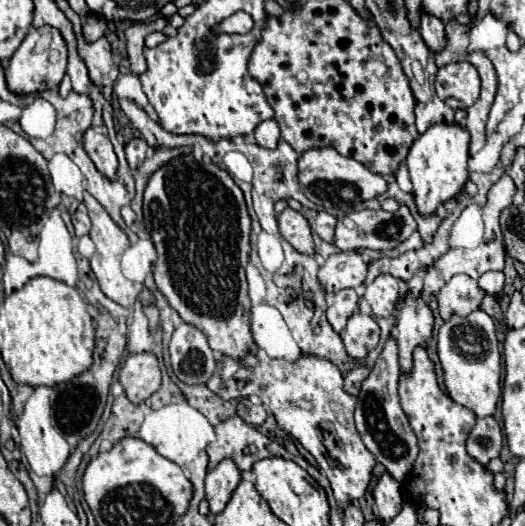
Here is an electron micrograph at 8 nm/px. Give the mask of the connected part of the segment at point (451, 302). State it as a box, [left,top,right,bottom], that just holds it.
[439,275,485,321]

